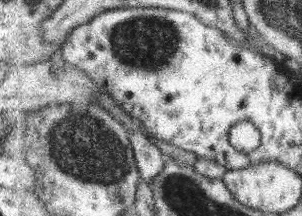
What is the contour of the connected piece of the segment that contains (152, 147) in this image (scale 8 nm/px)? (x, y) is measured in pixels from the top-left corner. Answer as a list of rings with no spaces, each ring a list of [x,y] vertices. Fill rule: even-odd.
[[[128,129],[127,134],[137,158],[141,178],[144,178],[151,185],[154,182],[154,178],[164,170],[167,158],[162,150],[158,148],[158,145],[140,130]]]

